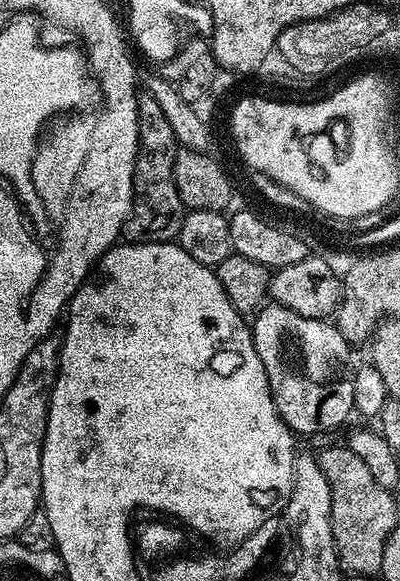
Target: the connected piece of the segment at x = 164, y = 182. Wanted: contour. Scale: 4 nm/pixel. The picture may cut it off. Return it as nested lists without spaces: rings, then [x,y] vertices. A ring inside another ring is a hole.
[[[142,92],[137,99],[137,136],[139,156],[133,172],[136,192],[133,194],[133,209],[123,233],[133,243],[172,242],[180,234],[187,212],[183,199],[179,199],[179,187],[175,187],[175,159],[179,146],[175,131],[171,131],[171,123],[167,123],[167,115],[163,115],[163,107],[155,103],[150,93]]]

